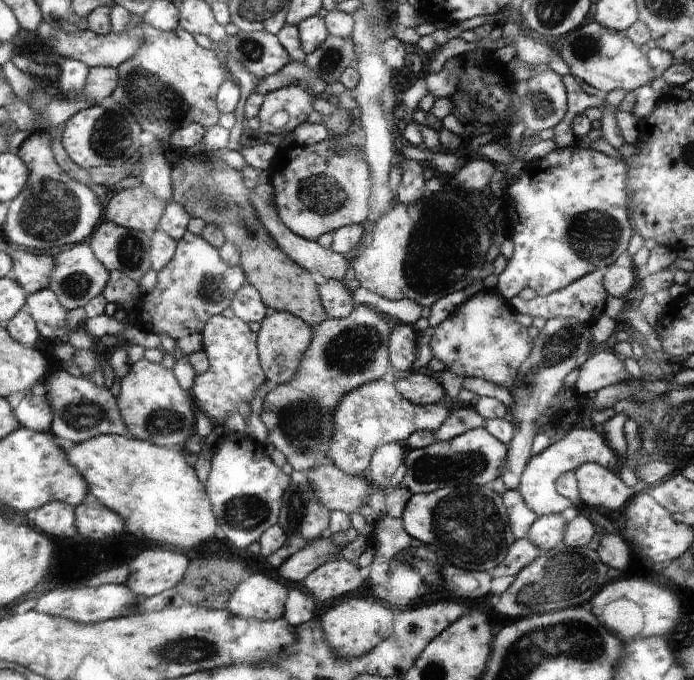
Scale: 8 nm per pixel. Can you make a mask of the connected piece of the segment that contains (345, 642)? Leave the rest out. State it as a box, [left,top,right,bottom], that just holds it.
[318,598,394,659]

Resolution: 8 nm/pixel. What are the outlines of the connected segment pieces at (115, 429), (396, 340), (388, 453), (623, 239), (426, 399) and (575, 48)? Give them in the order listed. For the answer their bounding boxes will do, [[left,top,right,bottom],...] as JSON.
[[44,366,129,444],[390,324,418,371],[368,443,406,490],[495,147,632,301],[393,370,444,406],[560,20,654,95]]

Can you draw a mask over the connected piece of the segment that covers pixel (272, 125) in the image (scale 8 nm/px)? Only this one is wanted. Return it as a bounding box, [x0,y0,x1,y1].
[258,86,318,136]

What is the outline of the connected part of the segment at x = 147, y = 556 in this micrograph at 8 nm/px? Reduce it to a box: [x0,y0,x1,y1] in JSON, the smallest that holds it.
[129,550,190,598]

